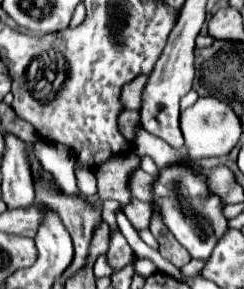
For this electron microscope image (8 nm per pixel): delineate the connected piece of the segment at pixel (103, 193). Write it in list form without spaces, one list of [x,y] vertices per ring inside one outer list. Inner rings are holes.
[[[133,152],[129,154],[119,154],[109,158],[105,164],[101,164],[95,170],[97,176],[97,196],[101,200],[117,200],[121,206],[125,206],[131,200],[129,190],[125,188],[125,180],[129,178],[129,168],[139,166],[139,156]]]

